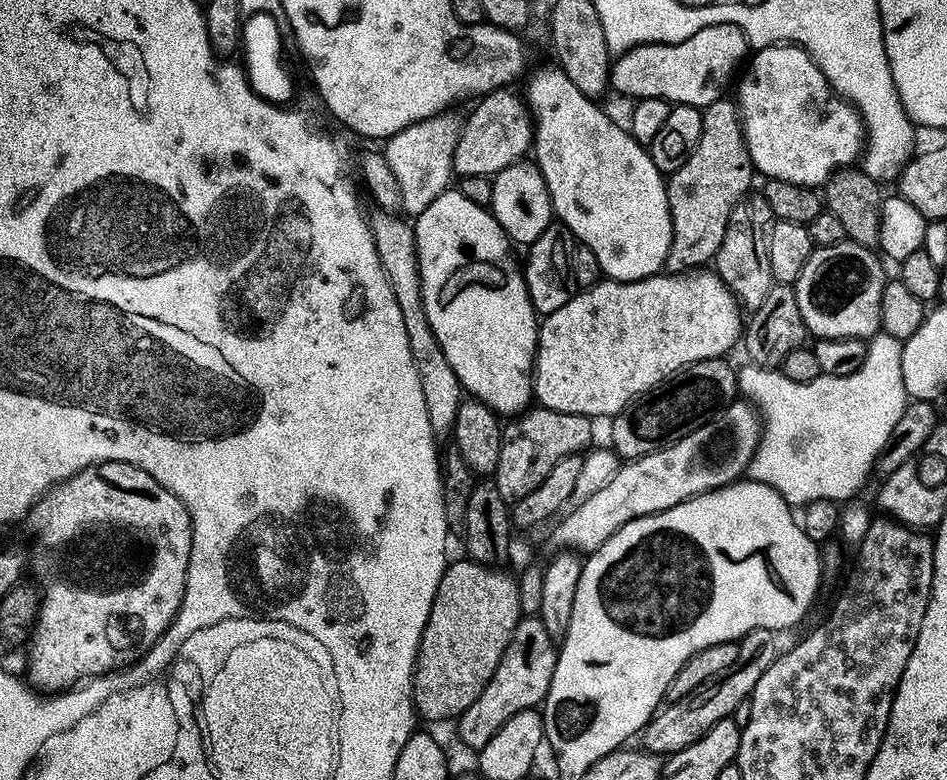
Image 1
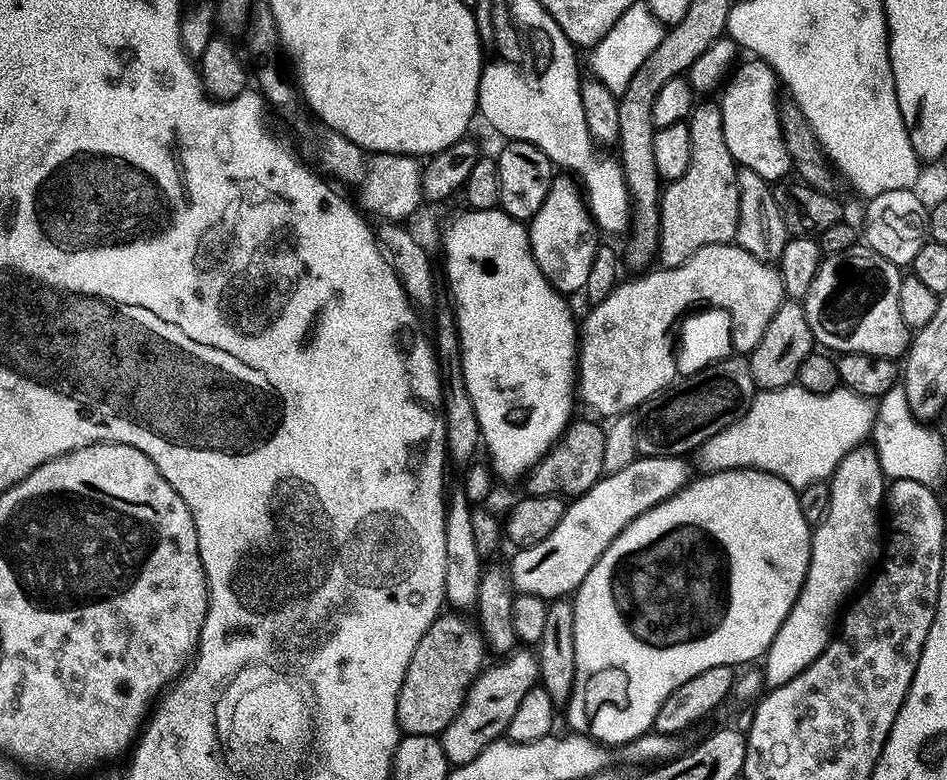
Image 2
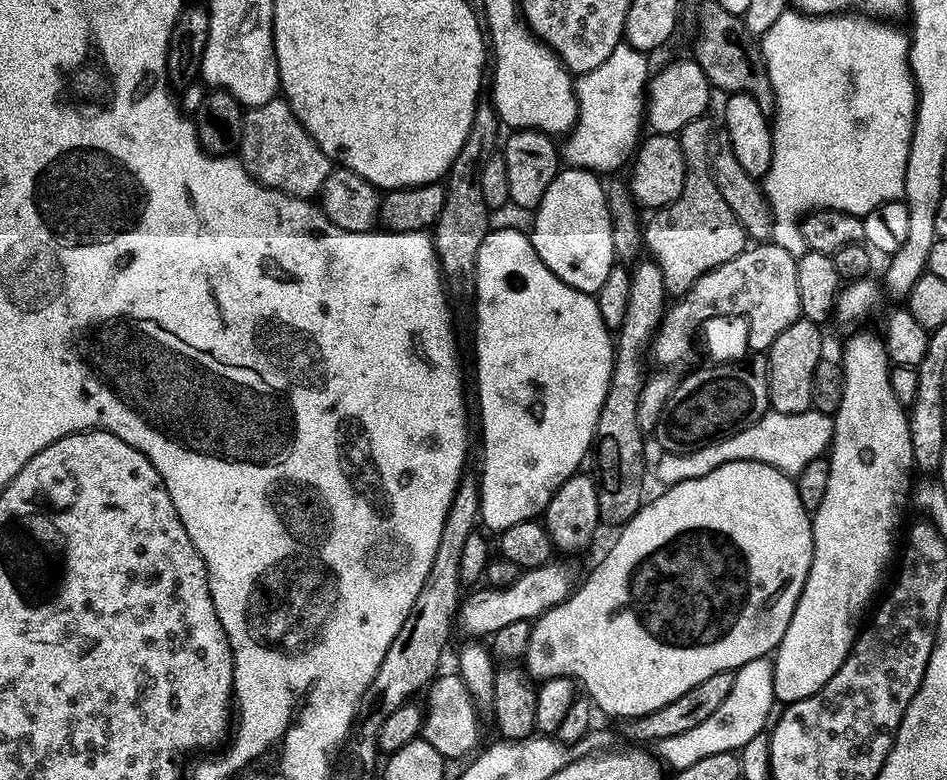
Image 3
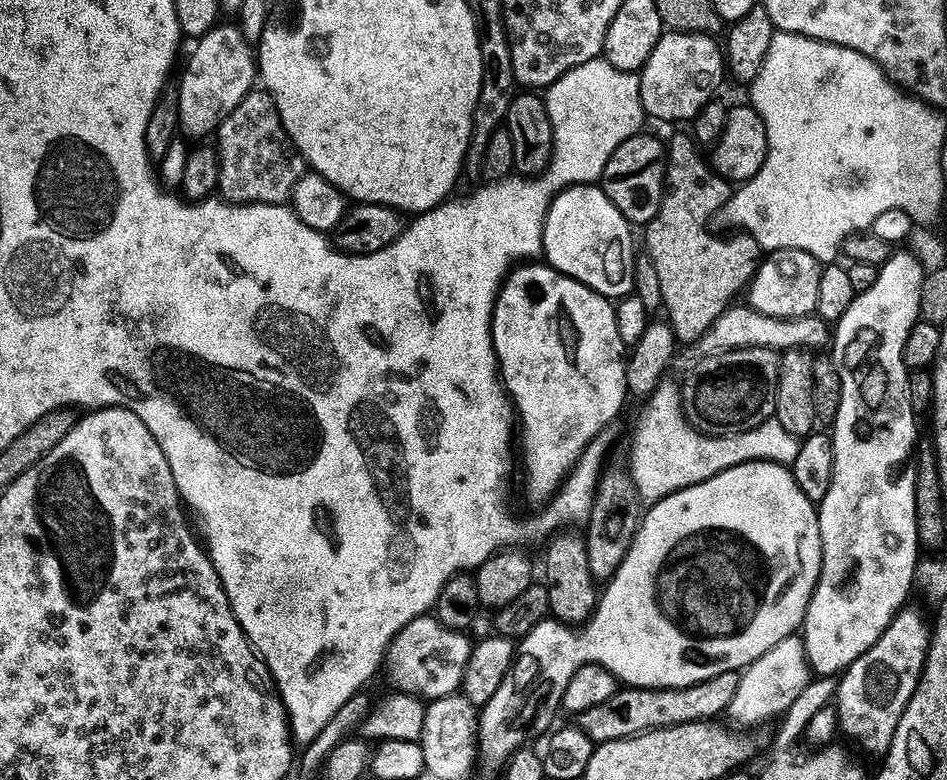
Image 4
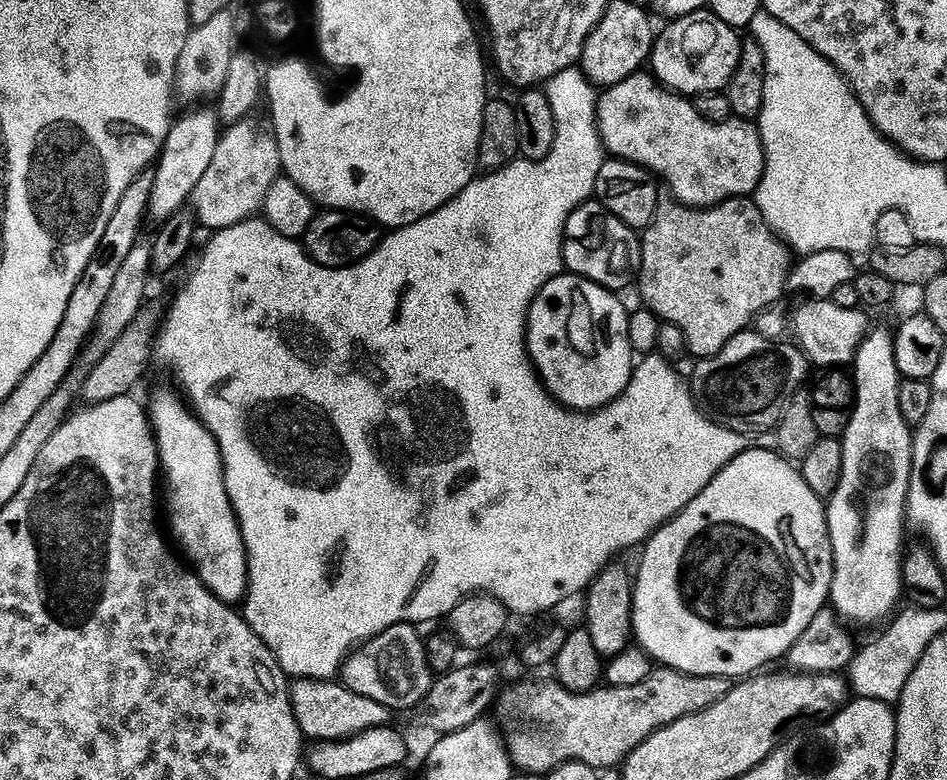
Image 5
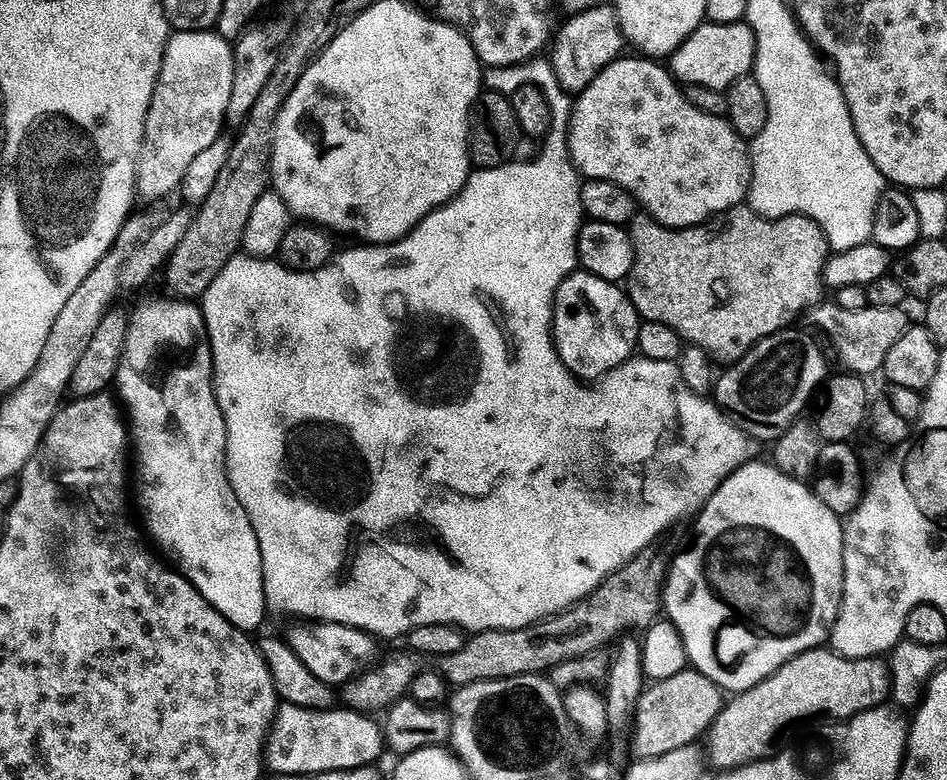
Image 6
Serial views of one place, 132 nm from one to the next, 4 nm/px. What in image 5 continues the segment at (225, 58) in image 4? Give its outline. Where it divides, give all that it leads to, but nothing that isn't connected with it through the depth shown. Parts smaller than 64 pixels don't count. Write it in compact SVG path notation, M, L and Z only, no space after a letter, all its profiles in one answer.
M210 107L200 108L197 112L188 112L178 120L169 123L164 134L162 147L152 172L152 189L148 198L147 215L161 222L180 210L191 197L198 178L202 178L210 158L214 155L214 146L218 139L217 113Z

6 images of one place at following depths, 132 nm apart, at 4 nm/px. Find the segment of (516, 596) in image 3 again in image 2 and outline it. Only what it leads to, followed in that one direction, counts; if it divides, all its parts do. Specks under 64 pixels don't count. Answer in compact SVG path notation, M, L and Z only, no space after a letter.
M640 456L633 460L630 466L601 476L597 484L590 486L590 490L575 497L565 507L562 522L558 522L558 526L554 526L554 530L550 530L550 534L546 534L542 542L529 548L517 548L511 553L512 564L509 563L507 569L509 576L512 577L513 589L521 596L537 596L549 602L575 593L586 574L590 574L594 562L598 562L606 546L610 546L610 542L618 538L624 527L634 522L634 518L638 518L646 510L653 508L655 504L661 504L662 501L671 498L689 483L688 462L687 459L678 456Z

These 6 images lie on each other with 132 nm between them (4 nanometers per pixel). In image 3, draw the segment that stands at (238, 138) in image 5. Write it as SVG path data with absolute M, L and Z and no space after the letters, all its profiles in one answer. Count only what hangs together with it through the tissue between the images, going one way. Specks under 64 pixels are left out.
M283 98L266 102L257 108L249 108L243 113L243 127L246 131L238 145L238 156L248 173L265 188L276 188L287 196L302 196L312 198L321 191L327 176L334 169L333 161L314 142L314 138L298 122L292 107Z

